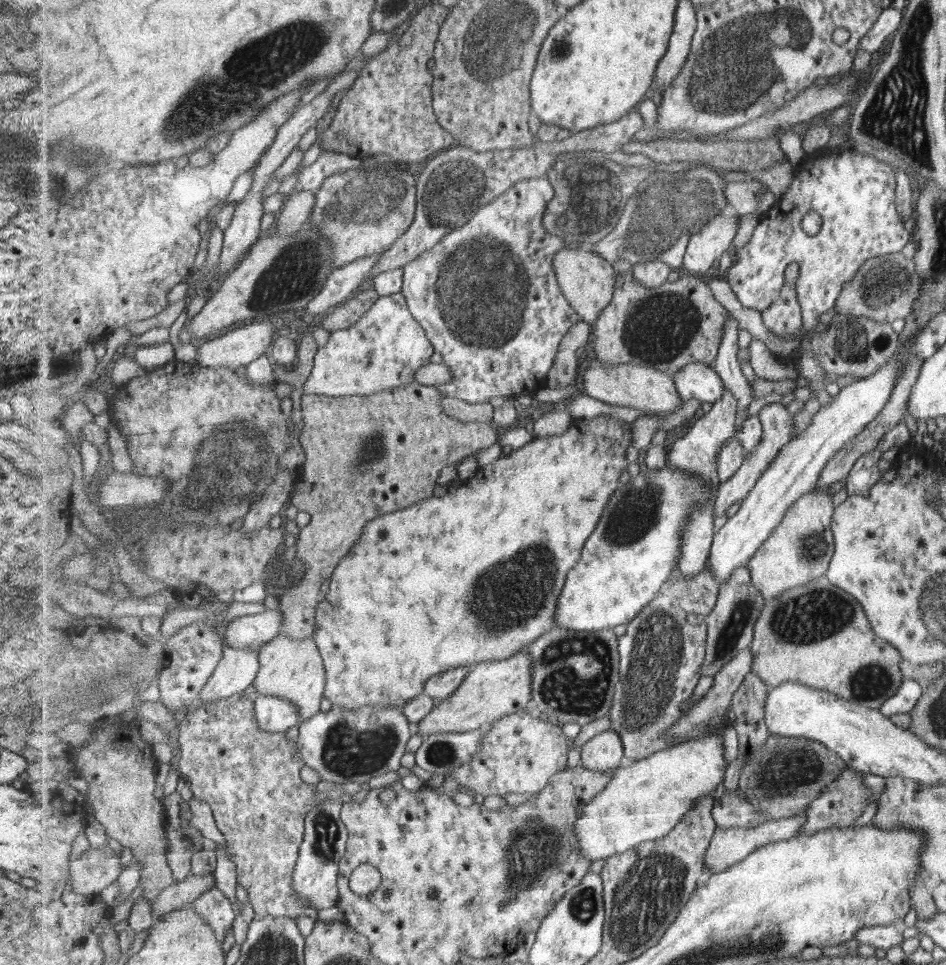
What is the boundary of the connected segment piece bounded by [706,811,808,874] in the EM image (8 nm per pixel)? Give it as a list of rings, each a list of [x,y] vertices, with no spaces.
[[[805,811],[794,817],[777,818],[749,829],[743,827],[723,828],[718,826],[706,855],[707,871],[710,869],[711,874],[727,871],[733,864],[742,862],[749,854],[758,850],[761,845],[797,837],[799,830],[802,830],[803,826],[807,825],[807,820],[808,816]]]

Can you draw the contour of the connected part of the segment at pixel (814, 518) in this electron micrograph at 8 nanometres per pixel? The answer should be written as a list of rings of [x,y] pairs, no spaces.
[[[817,489],[802,496],[787,510],[783,523],[751,557],[748,567],[753,584],[767,599],[826,576],[835,554],[835,534],[831,529],[835,509],[828,490]]]

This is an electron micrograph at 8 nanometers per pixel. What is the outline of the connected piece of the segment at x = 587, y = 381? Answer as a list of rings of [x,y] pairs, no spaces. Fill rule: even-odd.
[[[594,356],[584,374],[584,388],[587,395],[614,406],[645,411],[651,417],[671,414],[683,406],[683,398],[673,377],[657,368],[635,364],[603,364]]]

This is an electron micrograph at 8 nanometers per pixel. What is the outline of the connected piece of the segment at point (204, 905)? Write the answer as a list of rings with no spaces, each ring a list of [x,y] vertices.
[[[215,887],[199,896],[192,906],[203,920],[207,920],[207,924],[211,924],[211,928],[215,928],[219,940],[225,942],[227,932],[232,929],[236,919],[229,898]]]

